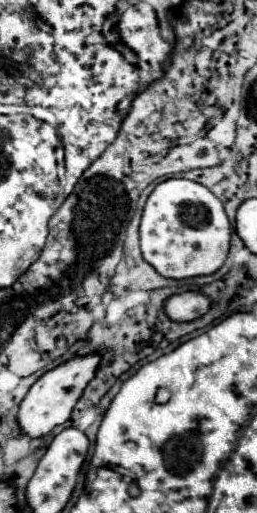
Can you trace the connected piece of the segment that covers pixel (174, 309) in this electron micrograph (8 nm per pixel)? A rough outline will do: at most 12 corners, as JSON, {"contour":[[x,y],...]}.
{"contour":[[189,290],[165,300],[175,322],[193,322],[209,312],[213,300]]}

